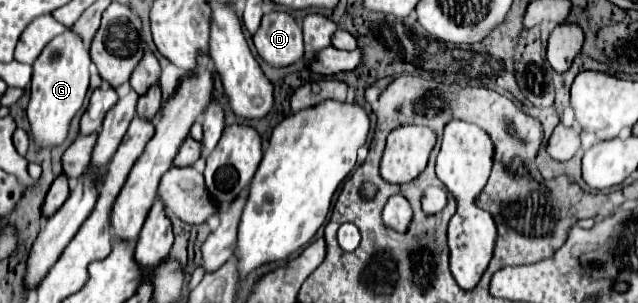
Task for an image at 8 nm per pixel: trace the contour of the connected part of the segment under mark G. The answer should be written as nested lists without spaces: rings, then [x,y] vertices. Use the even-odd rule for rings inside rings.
[[[67,28],[61,36],[55,36],[51,40],[41,56],[33,62],[33,80],[31,80],[31,100],[27,106],[27,118],[31,122],[31,130],[35,136],[35,142],[39,146],[53,148],[61,144],[67,138],[69,122],[81,108],[87,88],[89,88],[89,48]]]

